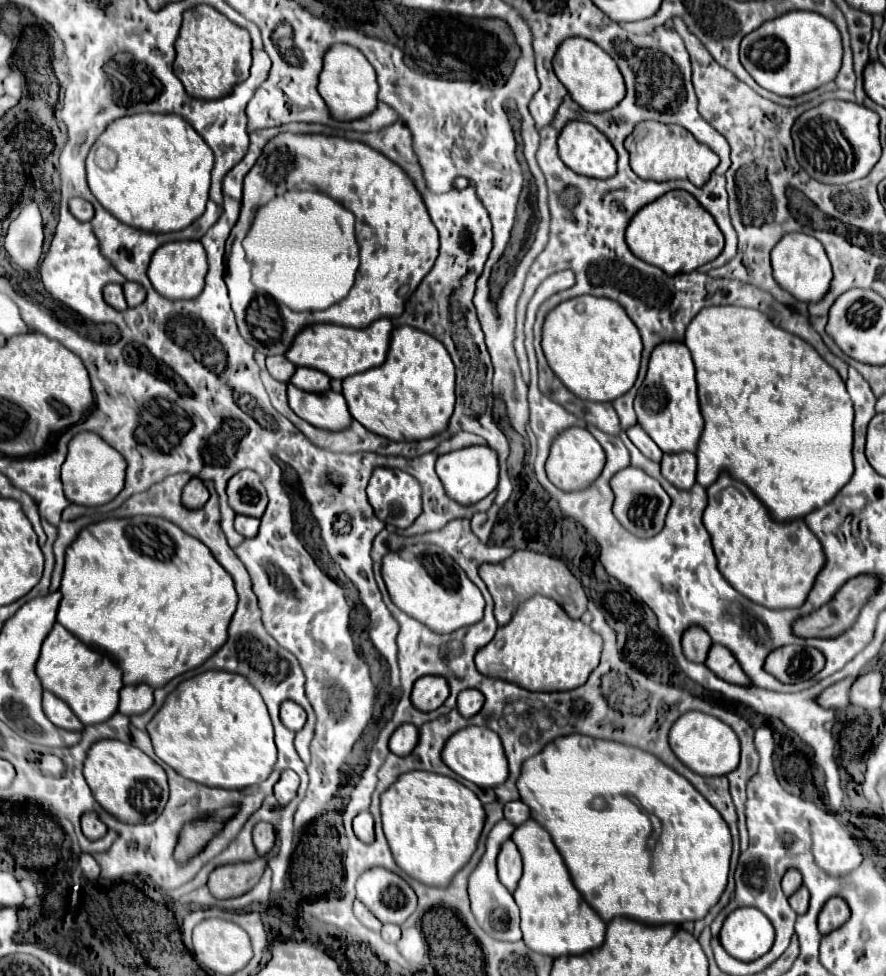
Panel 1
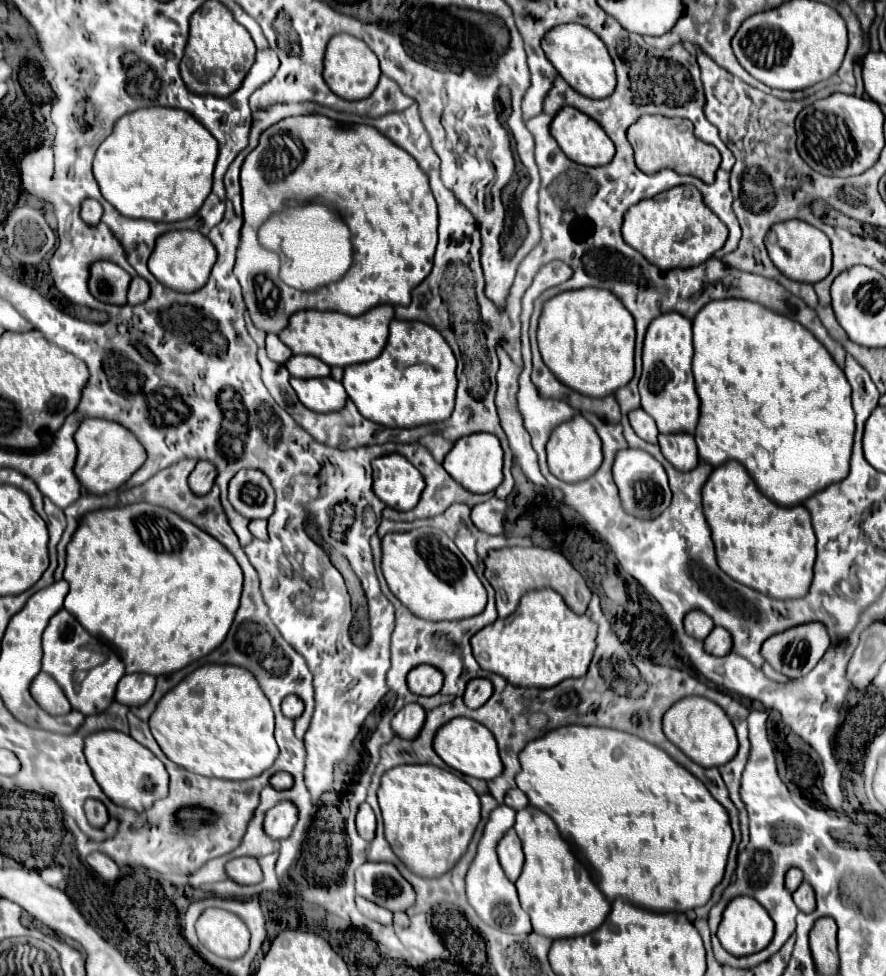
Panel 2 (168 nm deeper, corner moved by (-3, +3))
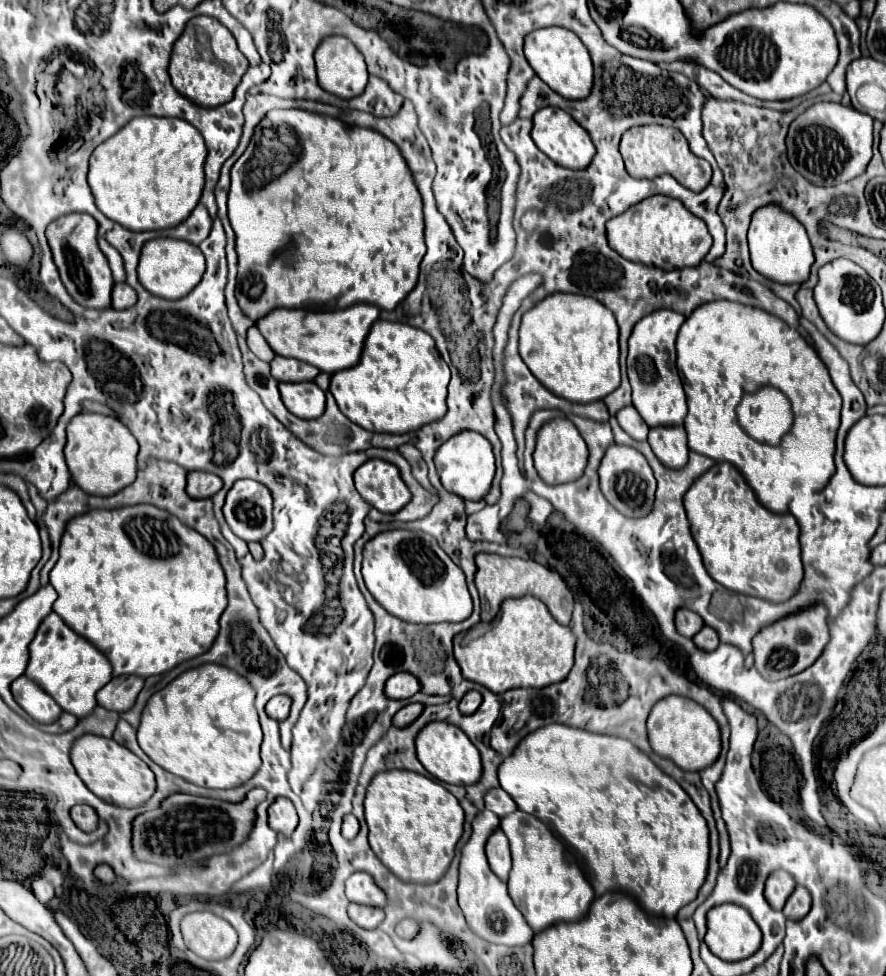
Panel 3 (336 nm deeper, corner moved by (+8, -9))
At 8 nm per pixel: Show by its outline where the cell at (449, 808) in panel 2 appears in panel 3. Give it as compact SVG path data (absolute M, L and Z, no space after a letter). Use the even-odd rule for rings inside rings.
M383 771L373 777L365 797L369 845L379 861L401 881L437 883L463 835L463 809L441 783L413 771Z

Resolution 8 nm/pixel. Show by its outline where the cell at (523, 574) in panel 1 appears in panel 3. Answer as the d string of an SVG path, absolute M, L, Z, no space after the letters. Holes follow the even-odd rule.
M481 553L475 557L477 563L477 573L475 573L475 585L479 589L479 597L481 597L481 619L483 621L493 621L501 609L501 603L505 599L513 599L513 597L525 597L525 595L533 595L537 599L541 599L549 613L561 623L561 625L569 625L571 615L573 615L573 595L569 591L569 587L565 585L565 581L551 569L537 565L531 559L517 559L517 557L501 557L501 555L491 555L491 553Z

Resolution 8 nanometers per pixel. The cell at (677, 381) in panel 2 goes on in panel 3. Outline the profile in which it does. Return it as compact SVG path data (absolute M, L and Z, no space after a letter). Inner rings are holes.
M653 311L653 315L645 315L645 319L633 327L629 337L627 371L633 389L633 407L651 429L683 425L687 415L683 383L675 367L675 339L683 321L685 317L677 315L677 311Z

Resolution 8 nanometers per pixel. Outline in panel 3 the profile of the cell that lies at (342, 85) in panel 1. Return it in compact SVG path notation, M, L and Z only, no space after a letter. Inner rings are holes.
M333 35L323 39L315 51L319 87L341 99L353 99L367 87L367 67L363 55L349 39Z

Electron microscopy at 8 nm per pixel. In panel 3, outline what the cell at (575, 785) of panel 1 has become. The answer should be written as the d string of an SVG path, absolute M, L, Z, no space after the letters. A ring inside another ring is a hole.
M561 725L541 727L541 731L535 731L533 735L525 737L517 745L517 751L509 759L505 759L505 763L499 767L499 781L501 781L501 787L517 803L519 811L525 811L533 817L541 817L545 823L549 821L551 827L555 829L555 833L585 859L585 867L587 867L589 881L591 881L591 887L595 891L595 897L601 897L603 893L609 893L609 891L621 891L621 893L637 897L641 909L651 913L651 915L675 917L681 907L685 907L687 903L691 903L697 897L701 885L705 883L707 867L709 867L709 829L707 829L707 821L703 819L697 805L691 801L691 797L681 789L681 785L675 779L667 777L645 753L641 753L637 747L633 747L633 743L629 743L621 737L597 735L597 733L577 731L577 729L561 727Z

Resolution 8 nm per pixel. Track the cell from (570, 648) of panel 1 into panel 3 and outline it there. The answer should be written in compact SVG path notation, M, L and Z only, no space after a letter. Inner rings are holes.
M537 597L507 599L499 615L491 623L477 623L467 633L453 639L455 659L465 675L489 691L505 693L519 687L547 687L561 683L571 667L575 655L575 635L569 627L559 625Z

